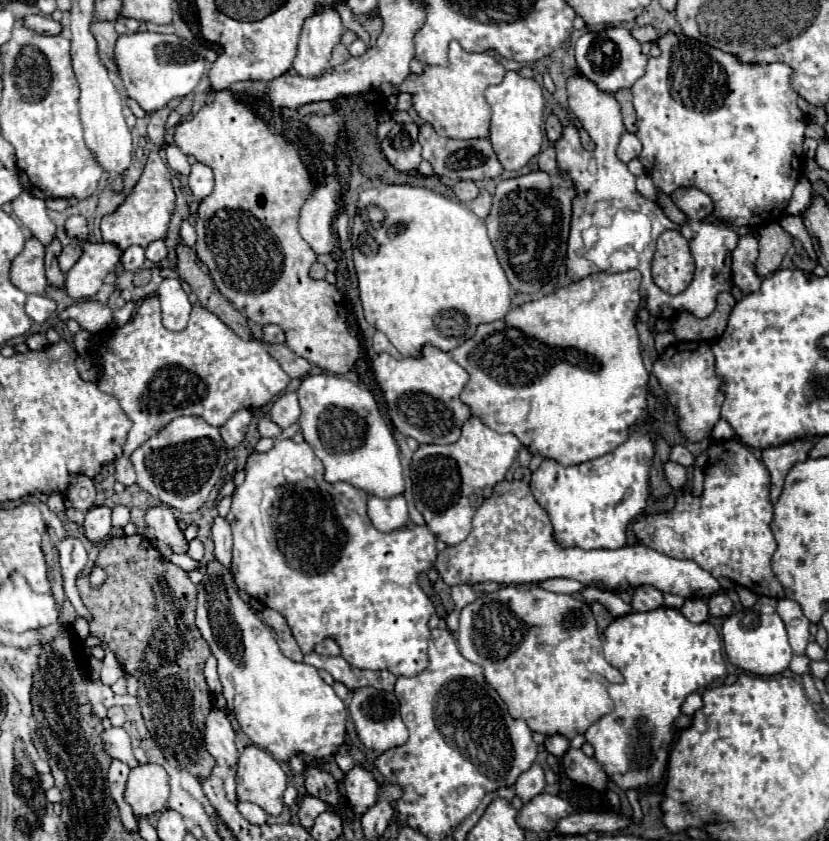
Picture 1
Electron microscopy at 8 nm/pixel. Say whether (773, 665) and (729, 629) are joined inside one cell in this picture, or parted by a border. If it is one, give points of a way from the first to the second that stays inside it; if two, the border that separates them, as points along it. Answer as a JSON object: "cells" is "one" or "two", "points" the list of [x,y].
{"cells":"one","points":[[751,651]]}

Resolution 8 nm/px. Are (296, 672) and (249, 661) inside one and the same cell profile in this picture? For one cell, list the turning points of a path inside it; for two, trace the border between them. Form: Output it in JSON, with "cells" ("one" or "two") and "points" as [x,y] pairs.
{"cells":"one","points":[[273,668]]}

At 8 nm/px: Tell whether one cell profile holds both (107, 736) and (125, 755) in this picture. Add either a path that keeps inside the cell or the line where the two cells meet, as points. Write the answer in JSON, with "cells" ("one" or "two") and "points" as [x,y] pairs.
{"cells":"one","points":[[121,746]]}

